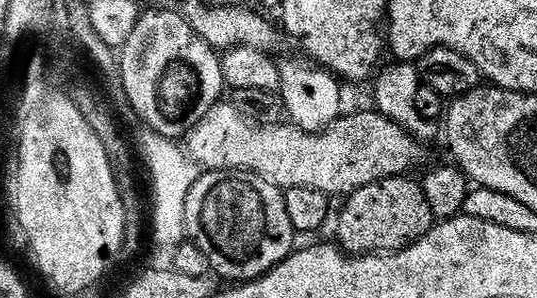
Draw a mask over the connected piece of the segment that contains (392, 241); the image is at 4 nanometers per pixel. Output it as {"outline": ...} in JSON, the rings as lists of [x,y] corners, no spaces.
{"outline":[[[408,175],[384,177],[347,194],[336,225],[339,248],[349,255],[384,255],[425,237],[432,230],[434,216],[421,182],[412,179]]]}

